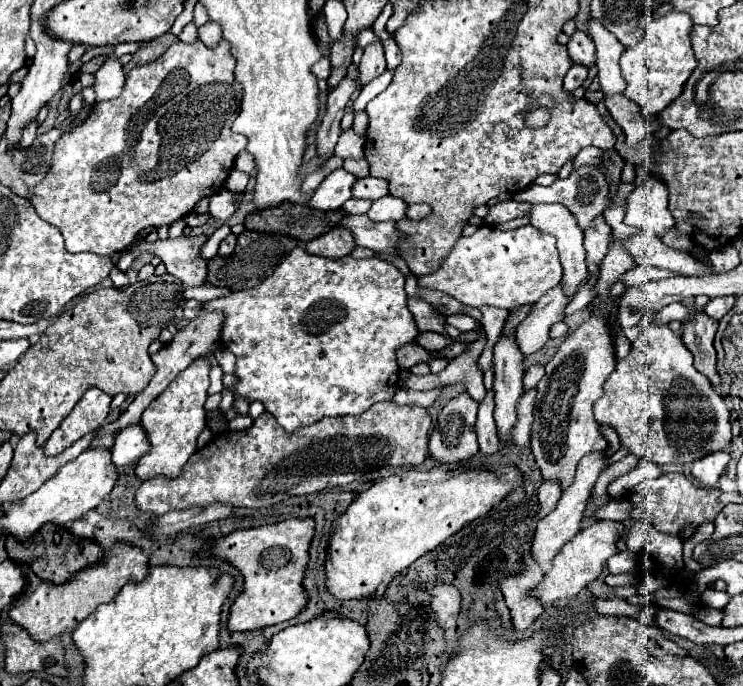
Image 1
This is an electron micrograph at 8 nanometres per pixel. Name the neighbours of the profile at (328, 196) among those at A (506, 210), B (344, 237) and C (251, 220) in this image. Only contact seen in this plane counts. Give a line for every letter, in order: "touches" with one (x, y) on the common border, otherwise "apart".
A: apart
B: apart
C: touches (322, 210)

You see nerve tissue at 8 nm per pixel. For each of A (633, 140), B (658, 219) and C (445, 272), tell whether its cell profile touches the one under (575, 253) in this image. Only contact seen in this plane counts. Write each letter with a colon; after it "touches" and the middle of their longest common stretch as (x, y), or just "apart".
A: apart
B: apart
C: touches (556, 248)

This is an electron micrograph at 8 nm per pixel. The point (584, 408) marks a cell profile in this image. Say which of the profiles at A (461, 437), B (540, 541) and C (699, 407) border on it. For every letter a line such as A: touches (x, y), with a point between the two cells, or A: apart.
A: apart
B: touches (577, 466)
C: touches (602, 395)

